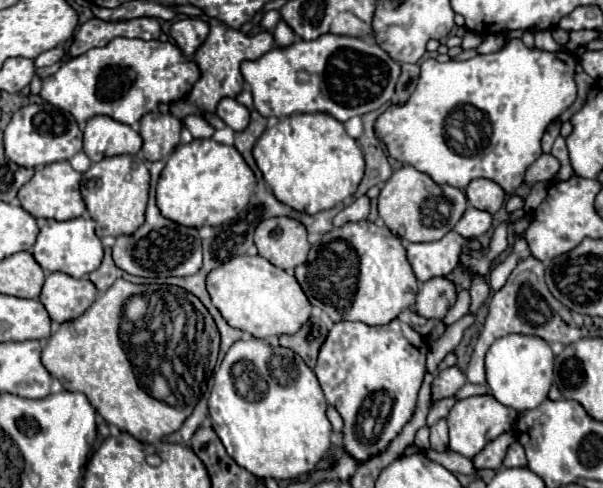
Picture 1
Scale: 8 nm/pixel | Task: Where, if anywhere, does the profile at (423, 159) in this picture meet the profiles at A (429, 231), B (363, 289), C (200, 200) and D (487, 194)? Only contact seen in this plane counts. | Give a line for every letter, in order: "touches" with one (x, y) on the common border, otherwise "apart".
A: touches (431, 177)
B: apart
C: apart
D: touches (488, 179)

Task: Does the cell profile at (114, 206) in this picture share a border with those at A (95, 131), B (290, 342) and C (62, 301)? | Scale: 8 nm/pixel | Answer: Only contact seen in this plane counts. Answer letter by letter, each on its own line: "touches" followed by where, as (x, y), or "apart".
A: touches (115, 155)
B: apart
C: apart

